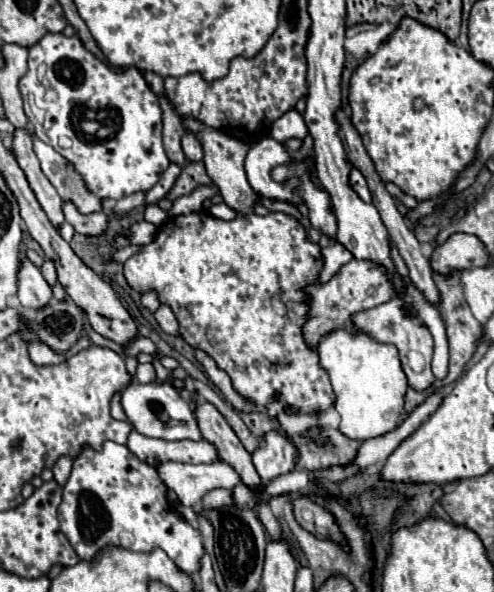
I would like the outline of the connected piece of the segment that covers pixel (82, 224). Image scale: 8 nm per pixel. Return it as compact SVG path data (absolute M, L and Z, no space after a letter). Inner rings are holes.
M64 201L64 215L74 229L84 237L98 237L104 235L108 229L108 217L102 211L94 213L80 213L80 209L72 201Z

